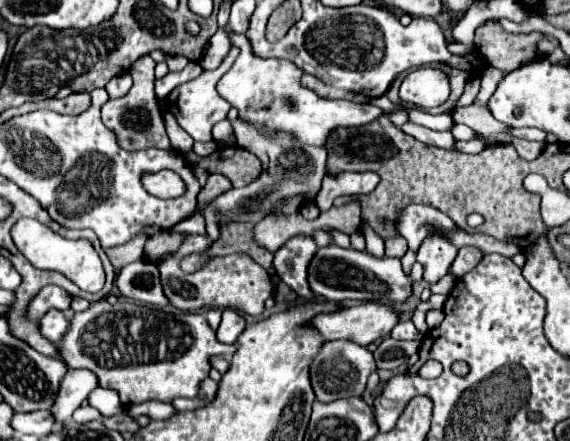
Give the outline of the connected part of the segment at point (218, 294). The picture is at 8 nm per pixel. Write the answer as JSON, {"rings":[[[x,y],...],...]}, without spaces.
{"rings":[[[198,234],[188,236],[176,254],[172,254],[170,258],[166,258],[158,264],[162,284],[164,284],[164,294],[168,296],[172,306],[186,310],[186,312],[194,312],[194,310],[200,310],[206,306],[236,308],[238,312],[244,312],[250,316],[260,316],[264,312],[264,302],[272,296],[274,284],[270,280],[270,274],[264,268],[260,268],[260,264],[256,264],[250,256],[238,252],[238,254],[230,254],[230,256],[212,256],[204,264],[204,268],[200,268],[192,274],[186,274],[180,270],[180,262],[184,256],[194,254],[194,252],[206,252],[204,236],[198,236]]]}

